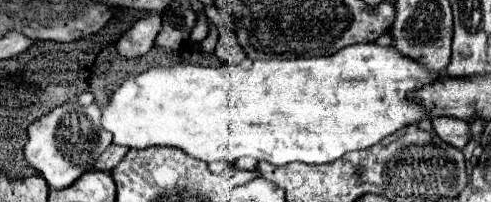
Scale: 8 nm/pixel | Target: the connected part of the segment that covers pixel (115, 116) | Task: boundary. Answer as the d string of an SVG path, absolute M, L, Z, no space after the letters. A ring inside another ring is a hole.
M358 43L334 55L310 59L244 59L238 65L224 63L220 67L156 67L122 81L110 103L102 107L102 129L114 135L116 145L130 149L170 145L206 163L234 163L244 155L274 165L286 165L292 161L332 163L348 151L360 151L376 145L398 129L428 117L430 109L408 99L408 93L434 83L438 77L440 75L428 71L420 61L402 55L394 47L380 47L376 43Z

